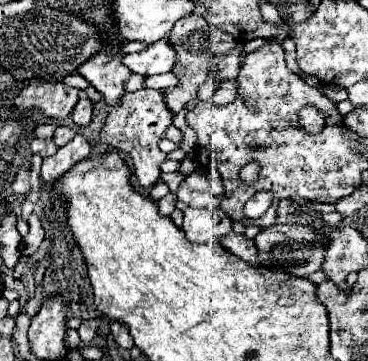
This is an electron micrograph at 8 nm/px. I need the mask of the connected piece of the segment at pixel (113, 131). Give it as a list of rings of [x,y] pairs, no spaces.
[[[143,88],[137,92],[125,94],[125,100],[119,108],[111,108],[107,116],[107,124],[101,130],[101,140],[109,146],[127,152],[133,158],[137,180],[143,188],[153,186],[161,176],[161,162],[167,160],[167,154],[159,150],[159,142],[163,140],[165,130],[173,124],[173,114],[165,104],[163,90]]]

